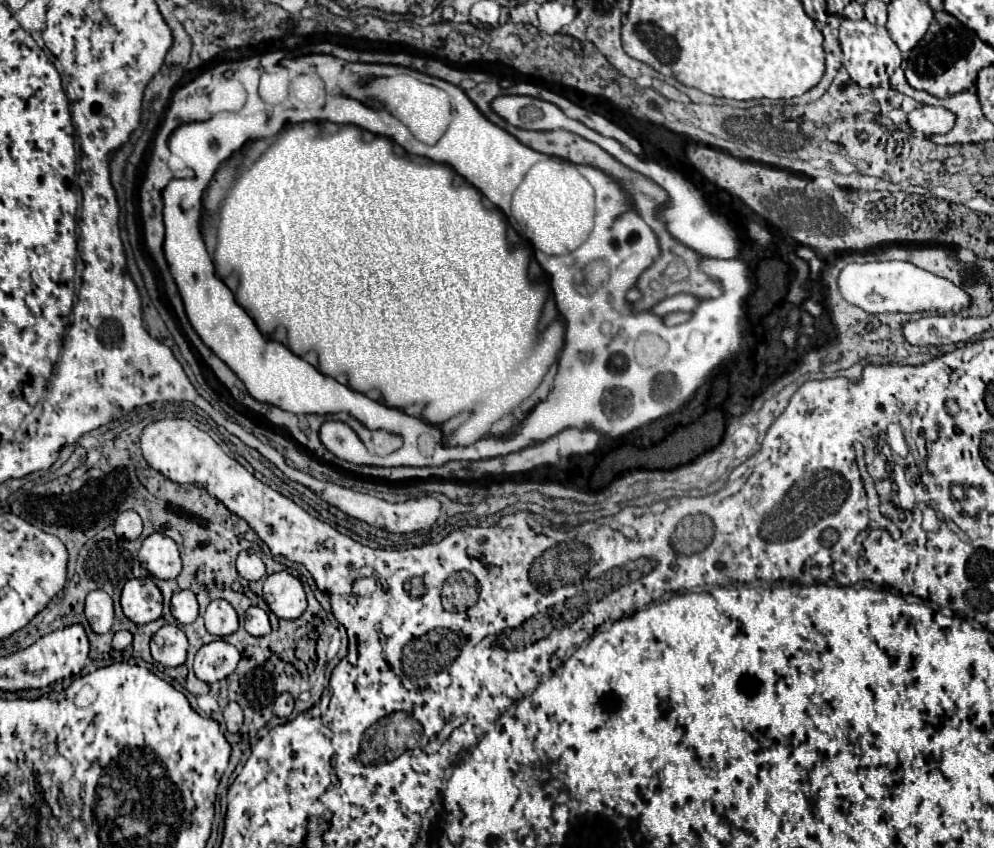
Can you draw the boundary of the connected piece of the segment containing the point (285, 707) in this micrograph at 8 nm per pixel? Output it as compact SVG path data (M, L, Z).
M282 693L274 701L274 711L278 717L288 717L294 709L294 697L290 693Z

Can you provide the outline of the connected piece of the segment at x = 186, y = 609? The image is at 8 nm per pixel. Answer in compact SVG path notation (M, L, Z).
M176 591L172 595L172 615L178 623L192 623L198 617L198 601L192 591Z

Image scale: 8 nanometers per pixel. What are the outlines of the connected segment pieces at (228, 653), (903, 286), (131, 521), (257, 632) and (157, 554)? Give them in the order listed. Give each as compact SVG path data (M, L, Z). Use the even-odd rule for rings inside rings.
M218 639L200 647L194 659L194 673L198 679L214 683L228 677L236 669L238 661L240 661L240 651L234 645Z
M868 261L848 263L838 273L840 295L864 309L866 313L902 313L902 311L962 311L970 305L970 299L960 287L948 279L936 277L906 261Z
M136 511L120 513L116 523L114 523L114 531L122 539L138 539L140 533L142 533L142 519L140 519L140 515Z
M250 607L246 611L246 621L244 621L244 627L250 635L254 637L264 637L268 635L270 631L270 621L268 621L268 613L260 607Z
M152 533L144 539L138 551L140 563L156 579L174 579L182 571L182 561L176 543L162 533Z

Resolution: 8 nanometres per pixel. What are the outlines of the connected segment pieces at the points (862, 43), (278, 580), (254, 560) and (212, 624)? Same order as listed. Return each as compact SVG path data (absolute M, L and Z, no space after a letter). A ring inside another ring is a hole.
M842 19L840 23L840 47L844 55L844 67L850 73L850 77L863 88L891 88L890 75L900 67L902 55L896 43L890 39L886 27L878 27L868 23L866 19L852 21Z
M278 571L264 581L264 601L280 619L298 619L306 611L306 593L294 575Z
M246 549L238 555L238 561L236 561L236 567L238 567L238 573L240 577L248 579L248 581L258 581L266 575L266 567L264 567L264 561L258 557L256 551L252 549Z
M224 599L212 601L204 613L204 619L206 629L216 637L226 637L238 629L238 615L234 607Z

